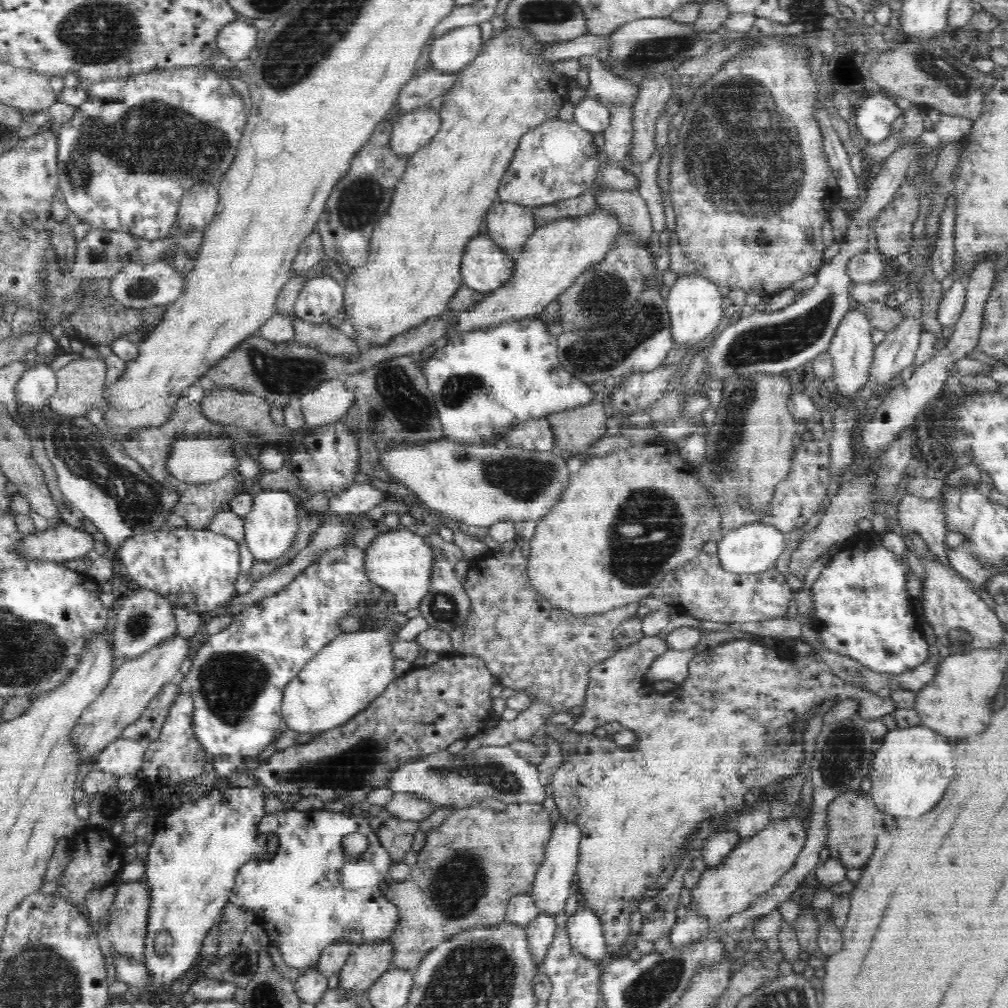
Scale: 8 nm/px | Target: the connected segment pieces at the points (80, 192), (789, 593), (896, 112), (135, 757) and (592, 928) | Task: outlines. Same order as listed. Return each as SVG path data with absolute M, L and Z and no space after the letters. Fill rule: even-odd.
M184 66L140 74L136 77L104 79L91 85L88 90L88 100L84 102L84 105L78 107L78 112L73 115L70 121L60 125L57 172L61 200L67 205L67 208L70 208L78 216L80 221L87 222L94 229L124 231L149 241L170 236L174 226L176 226L181 198L187 190L199 184L218 185L235 160L240 138L242 138L247 123L243 111L244 104L240 101L238 91L232 88L225 74L204 66Z
M701 551L696 558L692 558L684 566L665 574L660 586L654 588L652 596L665 602L668 606L674 607L680 614L690 614L692 618L696 618L696 622L720 622L720 626L740 628L741 623L758 622L764 619L786 616L788 604L793 598L793 590L790 584L786 582L783 574L775 567L756 574L732 573L722 569L717 554L710 555Z
M872 89L866 100L858 105L856 125L860 134L871 143L881 143L894 133L896 120L904 117L891 96L878 89Z
M118 737L104 748L93 768L121 776L134 776L142 766L147 747L136 740Z
M590 909L576 910L568 917L565 931L570 946L580 956L602 964L607 958L605 941L600 919Z

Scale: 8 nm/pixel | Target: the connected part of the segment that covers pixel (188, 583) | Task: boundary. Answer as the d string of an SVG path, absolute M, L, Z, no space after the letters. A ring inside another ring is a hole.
M192 528L159 529L146 534L136 534L124 540L114 556L122 559L122 564L128 572L127 579L139 587L155 591L171 600L177 607L190 613L209 617L214 615L232 597L237 594L236 580L240 574L239 544L232 538L204 530Z

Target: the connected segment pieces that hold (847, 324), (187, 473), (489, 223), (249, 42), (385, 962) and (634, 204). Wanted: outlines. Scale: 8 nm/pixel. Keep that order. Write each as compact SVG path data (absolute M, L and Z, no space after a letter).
M852 301L852 307L848 308L848 314L842 320L840 327L837 328L836 334L832 337L827 349L833 360L832 379L844 400L848 400L852 394L862 390L871 376L871 366L875 360L874 352L876 348L871 337L871 331L872 326L863 314L863 304Z
M224 436L211 440L204 437L179 437L167 461L168 473L184 483L211 483L237 470L238 466L239 458L233 453L233 439L225 440Z
M496 198L485 214L487 233L512 258L517 259L525 240L537 225L533 209Z
M233 20L225 23L217 31L218 53L227 58L227 64L253 58L260 35L259 30L246 21Z
M389 939L372 945L352 948L348 960L339 972L339 987L352 996L366 994L391 966L393 948Z
M592 189L590 192L599 205L615 211L619 217L621 232L639 236L639 244L648 245L653 224L647 204L638 191Z

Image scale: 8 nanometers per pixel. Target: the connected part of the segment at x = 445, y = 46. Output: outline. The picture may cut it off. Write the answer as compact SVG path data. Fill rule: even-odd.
M466 25L434 39L426 51L433 70L456 73L475 60L483 44L479 25Z

